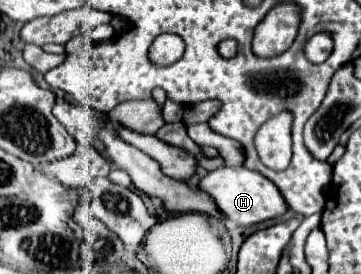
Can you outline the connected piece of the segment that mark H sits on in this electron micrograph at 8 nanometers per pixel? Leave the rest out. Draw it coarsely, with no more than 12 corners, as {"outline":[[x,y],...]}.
{"outline":[[221,167],[197,189],[243,227],[287,211],[261,173]]}

